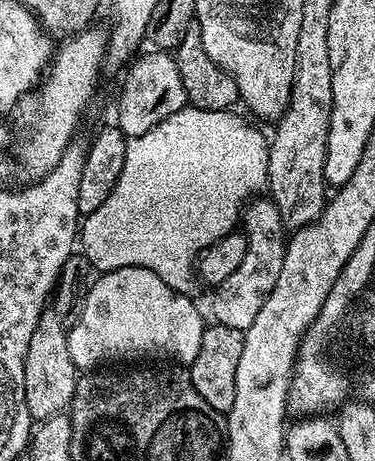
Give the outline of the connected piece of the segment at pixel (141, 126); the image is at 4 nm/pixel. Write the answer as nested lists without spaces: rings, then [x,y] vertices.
[[[150,49],[147,52],[147,55],[139,54],[125,68],[126,80],[123,81],[122,92],[118,95],[116,125],[127,137],[148,133],[166,117],[171,117],[187,106],[184,81],[180,81],[180,69],[176,69],[173,54],[157,49]]]

